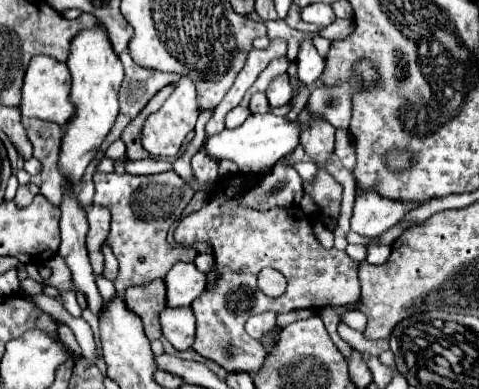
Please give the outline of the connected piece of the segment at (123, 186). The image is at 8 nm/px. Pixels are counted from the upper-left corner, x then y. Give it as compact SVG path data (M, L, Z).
M175 171L149 177L137 177L129 173L95 173L93 183L93 203L109 207L111 211L111 231L107 243L113 247L113 253L119 261L119 275L113 281L119 293L125 293L127 287L147 285L165 277L175 261L193 261L197 257L197 249L193 247L171 247L167 243L167 229L179 219L181 211L193 197L193 189Z

